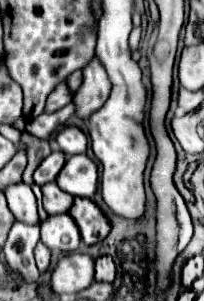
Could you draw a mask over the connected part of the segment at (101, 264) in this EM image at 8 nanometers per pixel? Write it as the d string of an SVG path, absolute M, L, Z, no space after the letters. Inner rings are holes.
M110 256L96 258L96 280L98 282L114 282L116 278L116 264Z

